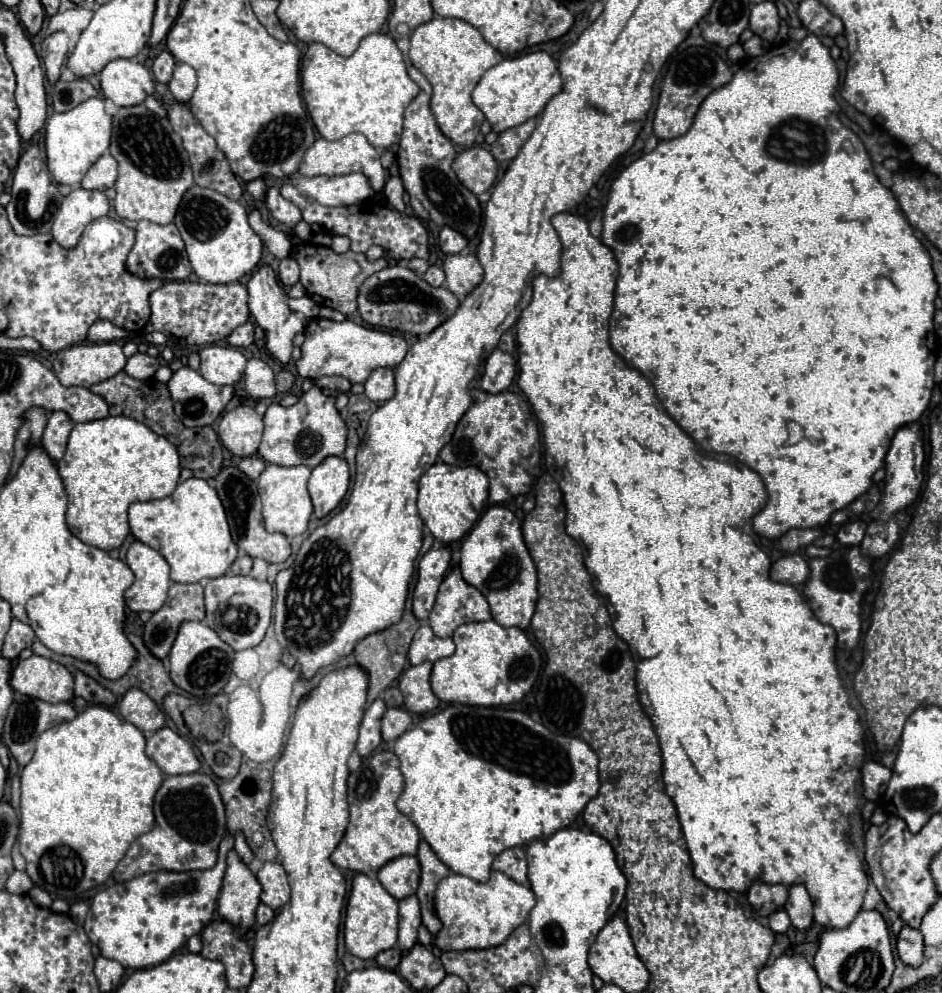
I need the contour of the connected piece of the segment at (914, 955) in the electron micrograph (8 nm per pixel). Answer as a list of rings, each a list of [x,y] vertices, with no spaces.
[[[902,926],[896,942],[896,952],[898,958],[908,964],[908,966],[920,966],[922,964],[922,952],[924,952],[924,942],[922,942],[922,932],[910,926]]]

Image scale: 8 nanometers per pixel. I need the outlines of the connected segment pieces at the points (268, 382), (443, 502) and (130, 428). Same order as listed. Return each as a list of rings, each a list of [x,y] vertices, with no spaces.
[[[248,360],[246,372],[244,372],[244,386],[252,398],[274,398],[276,396],[274,372],[262,360]]]
[[[436,462],[420,478],[418,512],[432,536],[444,544],[462,540],[484,512],[488,498],[488,476],[476,466],[450,466]]]
[[[106,416],[102,420],[74,424],[58,474],[68,494],[66,524],[84,544],[100,550],[118,550],[128,528],[128,506],[138,500],[158,500],[170,496],[178,484],[180,464],[176,448],[154,434],[146,424],[126,416]]]

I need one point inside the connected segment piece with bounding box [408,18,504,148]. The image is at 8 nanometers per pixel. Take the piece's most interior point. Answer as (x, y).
(451, 53)

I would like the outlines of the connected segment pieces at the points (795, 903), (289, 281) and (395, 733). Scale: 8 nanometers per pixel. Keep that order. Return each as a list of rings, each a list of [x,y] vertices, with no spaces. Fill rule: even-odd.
[[[794,884],[790,888],[784,908],[792,920],[792,926],[806,930],[812,924],[812,900],[802,884]]]
[[[290,258],[280,260],[278,278],[284,286],[294,286],[298,282],[298,264],[294,264],[294,260],[290,260]]]
[[[388,708],[384,718],[382,718],[382,738],[384,738],[384,742],[396,740],[400,734],[404,734],[408,730],[410,724],[412,724],[412,718],[406,710]]]

